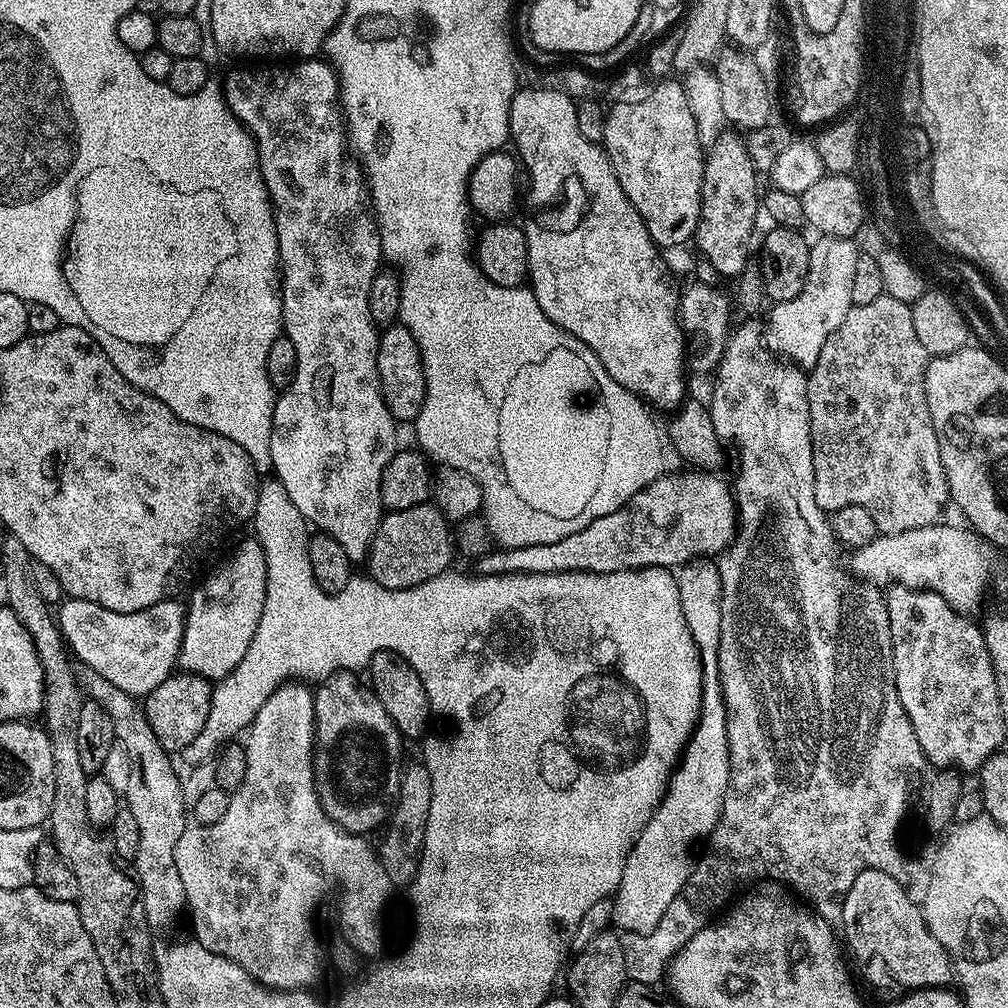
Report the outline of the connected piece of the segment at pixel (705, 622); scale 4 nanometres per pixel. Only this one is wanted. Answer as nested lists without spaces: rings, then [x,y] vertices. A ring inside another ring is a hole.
[[[697,558],[688,561],[679,569],[676,576],[676,585],[680,591],[680,601],[682,602],[682,614],[686,618],[686,626],[690,630],[690,634],[694,638],[697,649],[700,654],[700,670],[702,673],[702,683],[700,686],[700,717],[696,719],[696,728],[692,731],[688,738],[687,744],[684,745],[684,751],[672,773],[668,778],[668,786],[664,789],[664,797],[661,798],[659,804],[656,805],[656,811],[652,813],[644,822],[644,827],[640,829],[638,835],[635,837],[634,843],[628,849],[628,857],[626,858],[626,866],[622,870],[622,882],[616,888],[614,893],[614,904],[618,912],[618,920],[620,916],[621,929],[624,932],[633,932],[634,934],[650,934],[650,930],[654,930],[658,926],[658,922],[662,922],[662,914],[666,914],[666,906],[670,906],[670,902],[674,902],[674,898],[678,898],[678,894],[685,882],[687,882],[692,869],[694,867],[694,854],[692,856],[692,844],[696,843],[698,839],[701,840],[716,829],[716,823],[720,820],[720,811],[724,805],[724,797],[728,793],[728,779],[730,778],[730,762],[728,761],[728,735],[726,734],[726,706],[724,705],[724,695],[722,694],[722,686],[720,685],[720,671],[718,670],[718,654],[716,647],[720,645],[720,635],[722,634],[722,578],[720,577],[719,567],[711,559]]]

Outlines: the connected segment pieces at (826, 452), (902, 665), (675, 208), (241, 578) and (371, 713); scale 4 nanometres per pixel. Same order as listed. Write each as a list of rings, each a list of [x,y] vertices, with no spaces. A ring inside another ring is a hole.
[[[887,294],[874,298],[874,302],[857,304],[846,314],[842,326],[826,338],[826,346],[822,346],[822,354],[818,354],[818,362],[813,364],[808,377],[808,405],[810,406],[810,430],[812,431],[812,453],[814,454],[814,498],[825,513],[831,514],[842,510],[842,506],[862,506],[862,510],[870,510],[870,518],[874,518],[874,526],[881,536],[906,534],[908,530],[926,528],[931,524],[941,523],[940,515],[944,512],[944,503],[949,503],[948,479],[942,466],[940,443],[930,418],[930,410],[924,393],[924,372],[928,368],[930,357],[927,350],[918,342],[918,334],[914,334],[914,318],[911,307],[898,298]]]
[[[893,584],[887,589],[884,605],[888,611],[888,621],[890,622],[892,665],[894,666],[894,682],[898,690],[898,698],[908,715],[910,726],[914,726],[914,734],[918,738],[918,746],[922,750],[925,761],[929,765],[933,764],[933,769],[936,770],[959,770],[961,773],[975,773],[984,765],[986,758],[990,758],[995,752],[1001,751],[1003,744],[1000,743],[1006,736],[1006,730],[1002,726],[1002,706],[998,702],[998,682],[994,682],[994,666],[990,666],[990,654],[986,650],[981,625],[977,621],[975,624],[972,621],[975,619],[969,618],[954,606],[950,606],[950,602],[946,602],[946,598],[942,598],[942,594],[927,592],[925,588],[907,588],[904,584]]]
[[[672,78],[658,84],[640,102],[612,104],[607,109],[602,147],[650,238],[657,248],[667,250],[687,240],[689,243],[696,235],[706,152],[698,138],[685,85],[675,84]]]
[[[241,539],[231,555],[191,593],[192,601],[187,601],[178,657],[183,671],[203,676],[209,682],[219,682],[246,658],[246,650],[262,618],[267,581],[266,554],[260,541]]]
[[[355,671],[333,672],[315,689],[316,697],[316,748],[332,756],[336,752],[336,797],[327,801],[328,817],[348,832],[368,834],[371,828],[379,829],[389,819],[394,801],[400,794],[400,731],[394,726],[390,714],[378,702],[371,687],[360,685]]]

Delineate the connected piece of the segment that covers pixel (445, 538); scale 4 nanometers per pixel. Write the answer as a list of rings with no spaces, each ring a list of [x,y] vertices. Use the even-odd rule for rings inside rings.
[[[435,503],[410,506],[397,512],[385,511],[368,548],[367,575],[376,584],[390,590],[413,588],[449,571],[453,567],[452,552],[454,556],[453,525]]]

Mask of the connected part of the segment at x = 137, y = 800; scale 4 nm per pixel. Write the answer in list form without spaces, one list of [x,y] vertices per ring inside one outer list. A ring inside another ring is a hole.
[[[84,668],[78,679],[87,699],[100,704],[108,712],[115,739],[126,746],[126,754],[130,754],[132,759],[134,775],[126,793],[126,806],[138,821],[138,854],[134,872],[140,882],[140,895],[149,925],[168,924],[186,908],[182,878],[178,878],[178,866],[174,862],[178,838],[186,827],[184,785],[178,772],[176,776],[172,769],[173,757],[165,752],[158,738],[154,738],[154,730],[150,730],[143,707],[130,694],[118,690],[114,682],[106,682],[106,678],[93,668]]]

